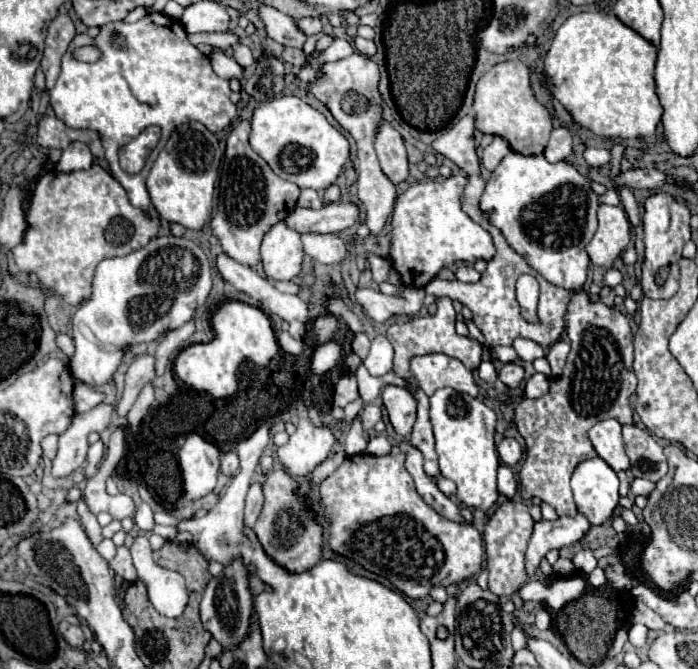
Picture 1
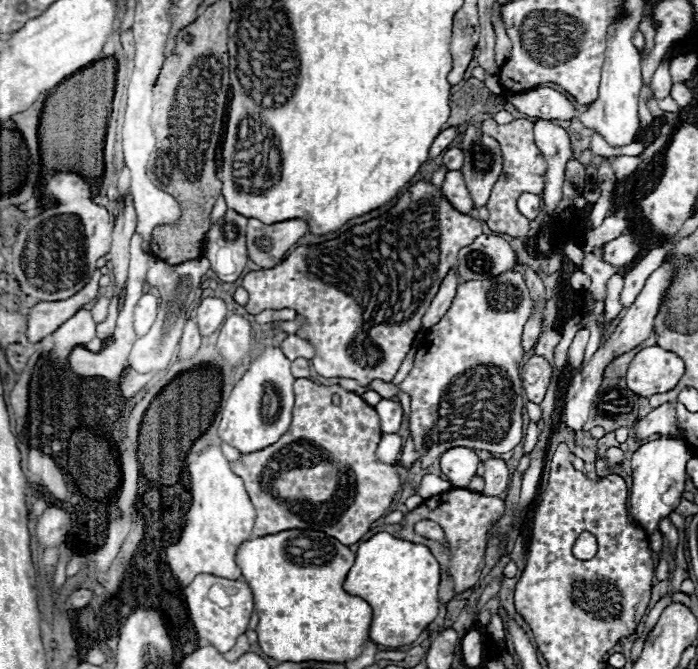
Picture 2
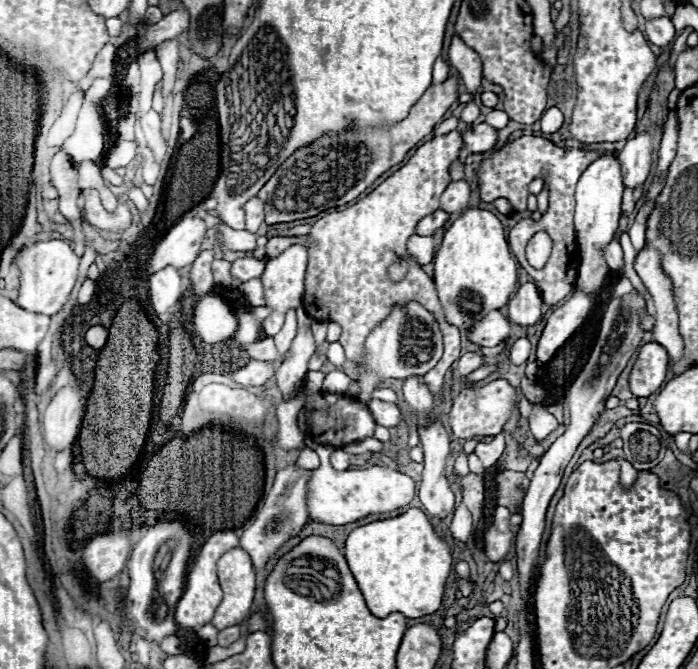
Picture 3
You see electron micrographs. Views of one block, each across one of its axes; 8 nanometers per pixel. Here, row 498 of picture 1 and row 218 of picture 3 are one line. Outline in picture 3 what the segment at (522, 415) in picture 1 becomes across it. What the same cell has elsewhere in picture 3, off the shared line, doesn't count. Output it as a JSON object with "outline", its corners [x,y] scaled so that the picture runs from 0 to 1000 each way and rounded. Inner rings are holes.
{"outline":[[[745,203],[734,212],[725,212],[716,224],[705,227],[696,239],[688,242],[685,254],[682,254],[682,269],[685,269],[685,281],[688,281],[688,296],[693,302],[705,302],[711,296],[725,296],[734,308],[734,314],[739,317],[751,317],[754,314],[754,296],[756,296],[756,278],[765,266],[777,266],[785,275],[785,290],[788,290],[788,311],[785,317],[765,332],[762,326],[751,326],[745,329],[728,350],[728,365],[739,383],[739,389],[745,392],[745,398],[765,416],[765,419],[777,419],[777,401],[768,404],[754,392],[754,365],[759,362],[759,356],[765,353],[765,347],[779,344],[788,350],[791,356],[791,380],[788,380],[788,392],[794,398],[782,398],[782,401],[799,401],[802,410],[788,410],[788,413],[802,413],[802,416],[779,416],[779,419],[799,419],[799,430],[771,430],[777,439],[777,448],[782,454],[797,454],[802,448],[808,448],[811,442],[817,442],[817,436],[822,433],[819,425],[825,425],[825,410],[817,410],[817,377],[825,374],[825,353],[822,353],[822,281],[828,266],[834,263],[834,257],[857,236],[857,230],[848,230],[842,224],[808,224],[797,215],[791,215],[782,206],[768,206],[768,203]]]}

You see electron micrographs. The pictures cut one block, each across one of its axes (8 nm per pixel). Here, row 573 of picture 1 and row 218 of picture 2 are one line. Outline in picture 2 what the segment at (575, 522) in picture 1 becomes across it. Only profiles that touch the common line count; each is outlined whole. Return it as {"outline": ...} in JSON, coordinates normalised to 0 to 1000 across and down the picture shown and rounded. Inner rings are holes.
{"outline":[[[748,290],[742,296],[742,311],[756,329],[765,329],[771,323],[771,317],[774,317],[774,293],[768,293],[768,290]]]}

